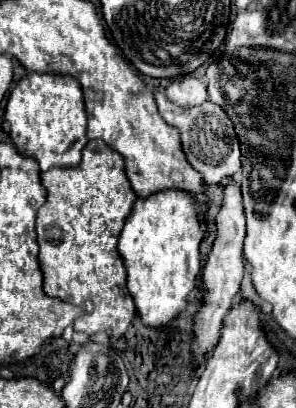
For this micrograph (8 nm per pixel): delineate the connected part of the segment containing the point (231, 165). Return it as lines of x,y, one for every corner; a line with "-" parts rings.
157,93
155,101
157,101
161,117
169,125
173,125
181,131
181,141
183,141
183,151
187,155
187,161
191,163
191,167
195,167
205,177
207,187
221,185
225,179
231,179
241,169
241,153
239,153
237,133
233,129
231,119
219,105
205,101
199,107
183,109
183,107
177,107
171,101
167,101
167,97
163,93

